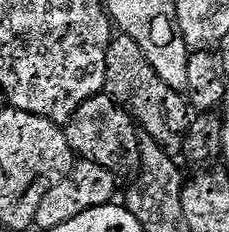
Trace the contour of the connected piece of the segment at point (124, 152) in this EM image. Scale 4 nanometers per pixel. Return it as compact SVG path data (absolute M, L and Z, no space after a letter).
M106 93L87 99L73 113L65 125L67 140L71 150L80 160L95 164L96 168L112 173L134 172L139 165L139 136L131 114L116 99Z

